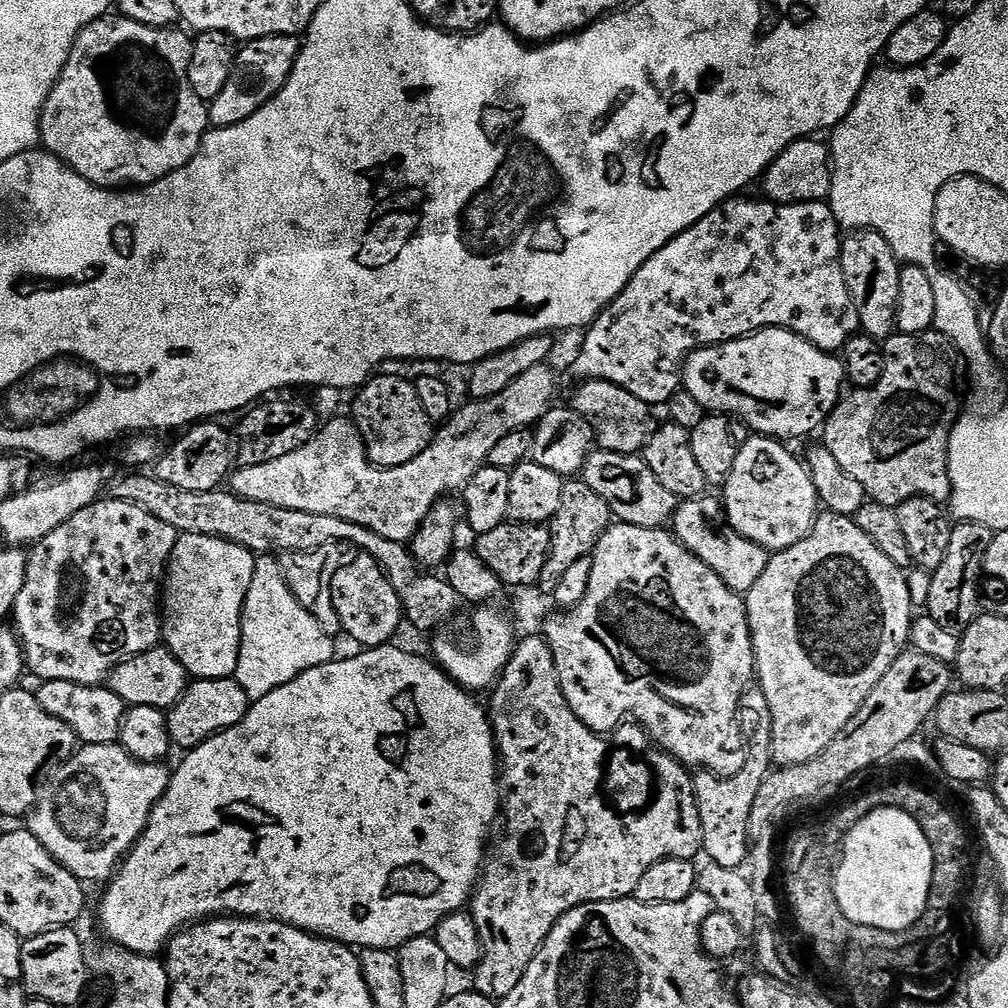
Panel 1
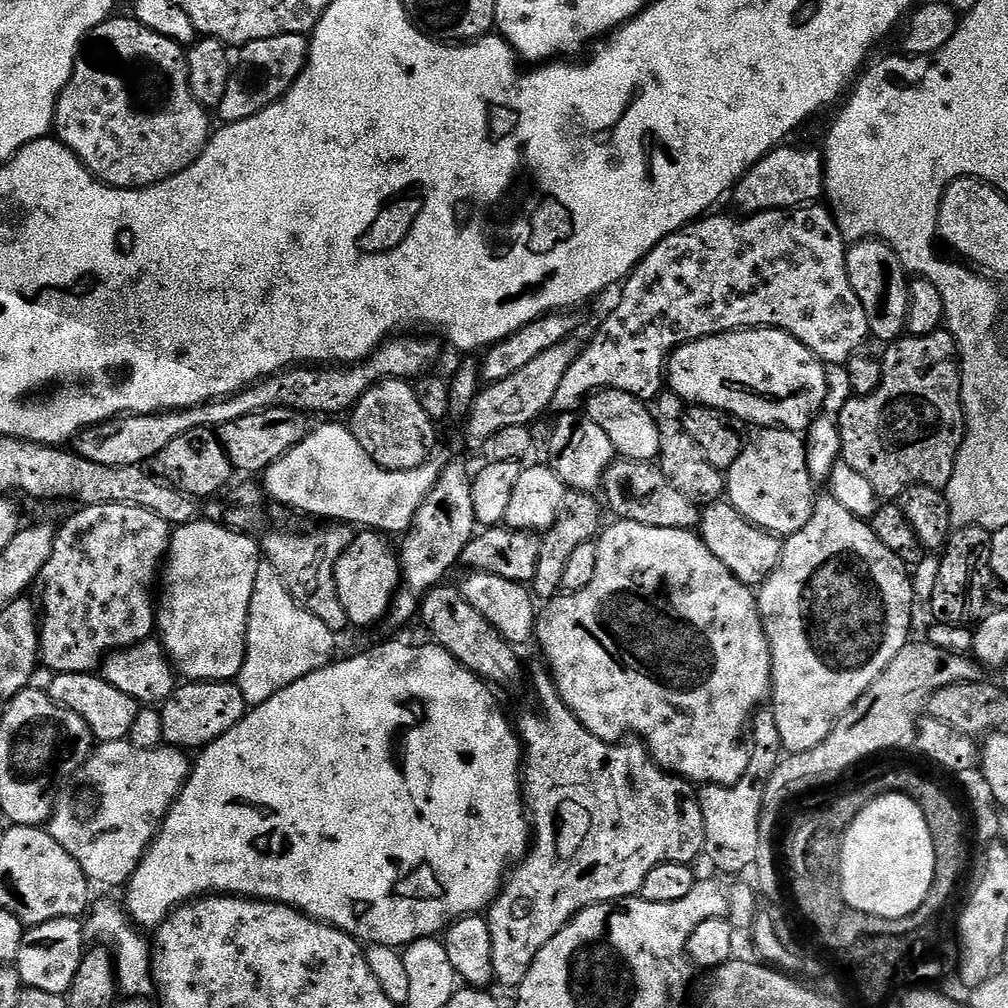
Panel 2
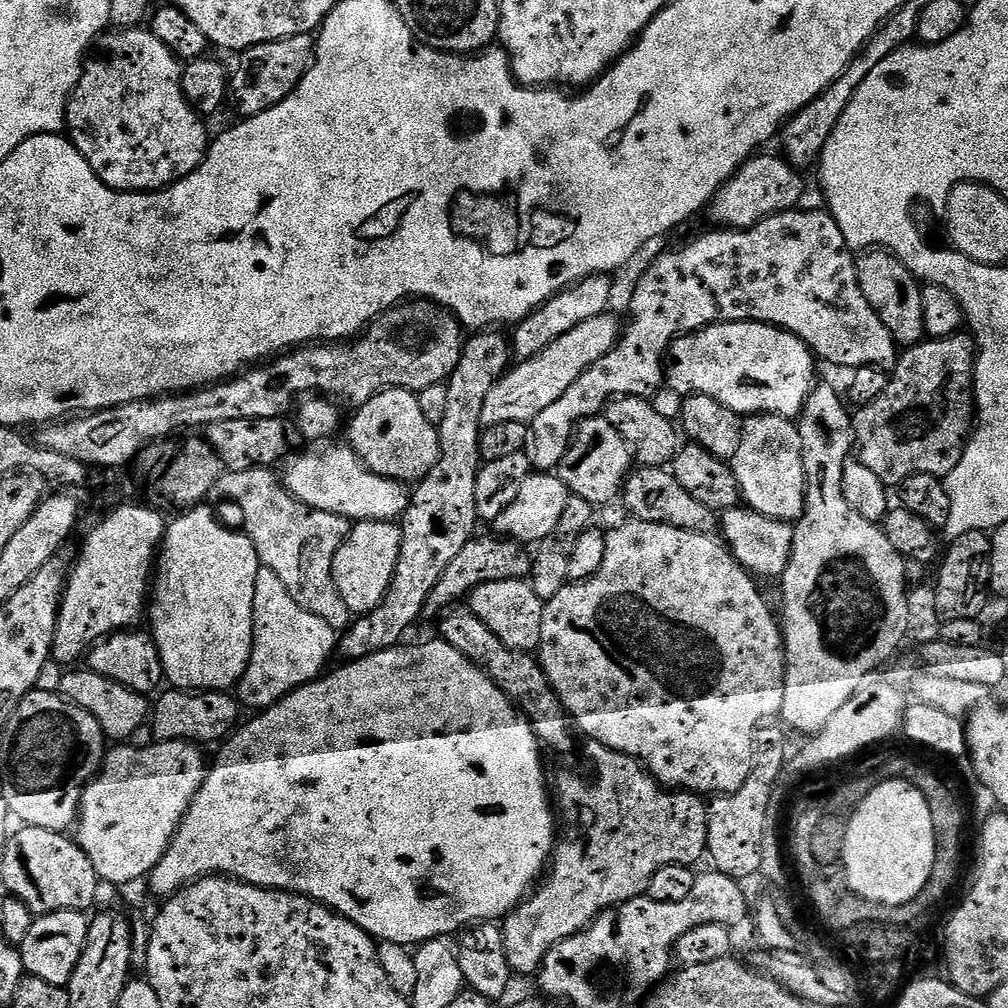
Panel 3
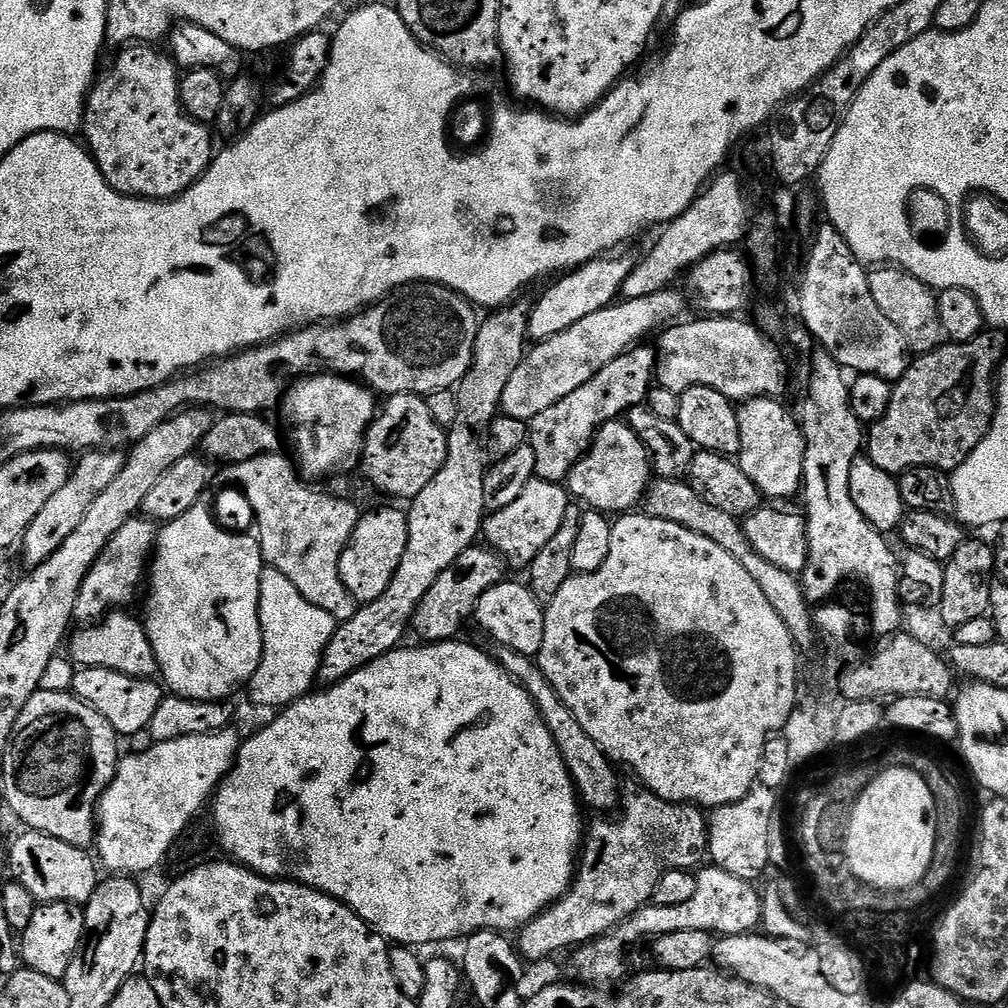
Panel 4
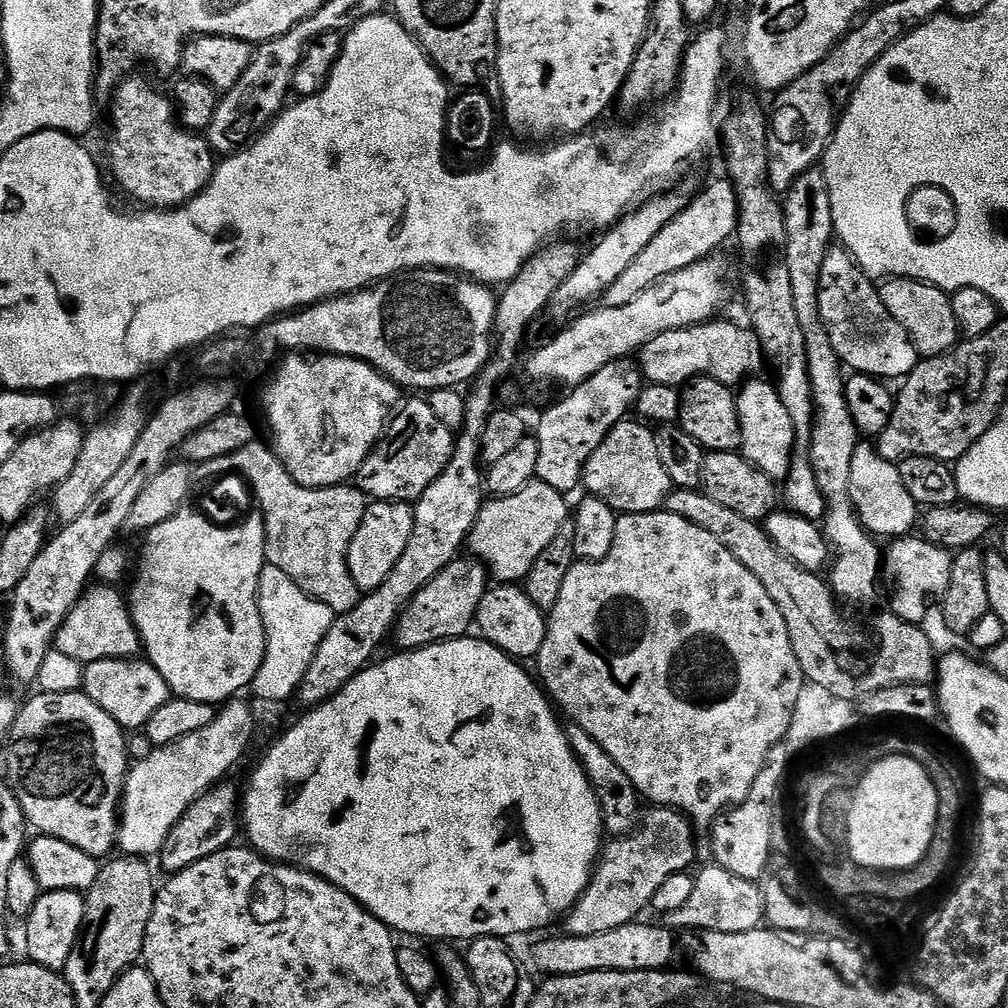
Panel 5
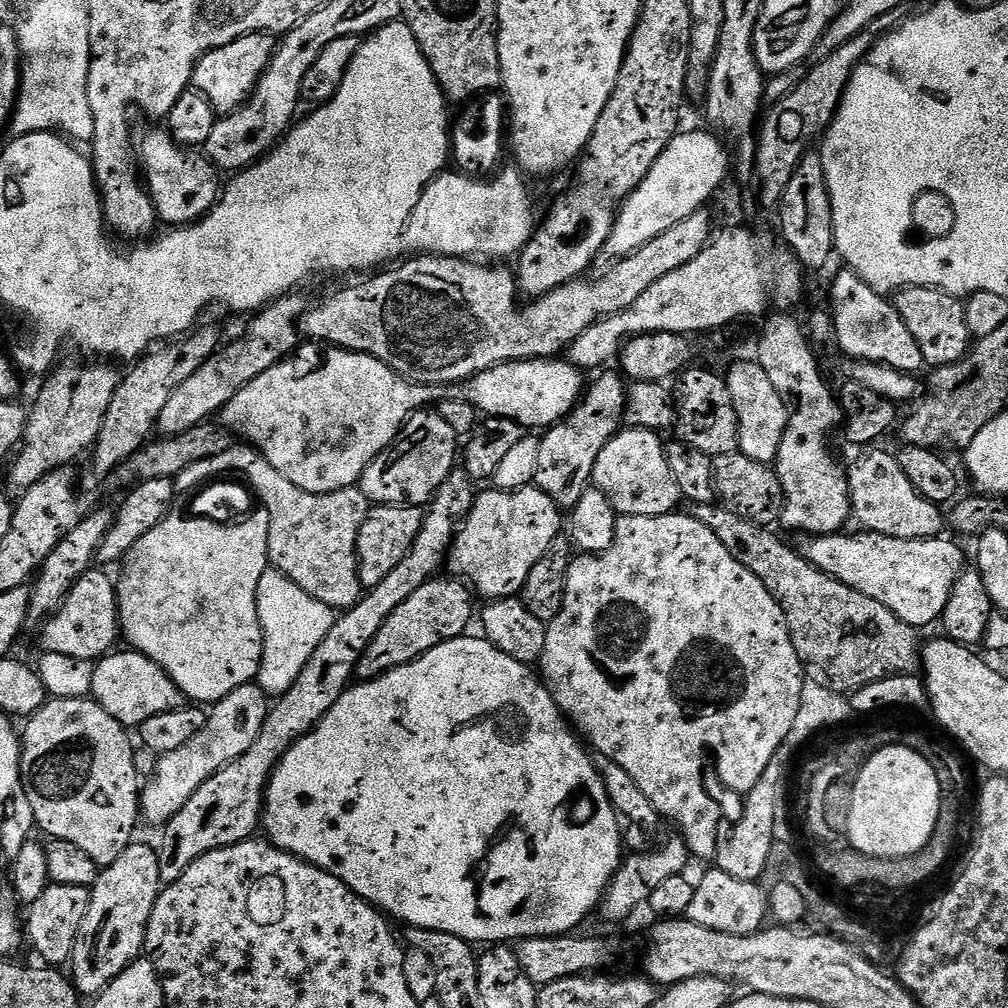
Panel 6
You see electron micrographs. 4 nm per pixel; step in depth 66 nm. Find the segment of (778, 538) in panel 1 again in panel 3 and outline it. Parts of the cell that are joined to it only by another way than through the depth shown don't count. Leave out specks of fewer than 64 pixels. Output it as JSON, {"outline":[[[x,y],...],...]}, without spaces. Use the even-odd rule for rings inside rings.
{"outline":[[[763,414],[747,417],[742,423],[742,446],[738,454],[732,457],[732,473],[738,478],[743,503],[758,514],[775,520],[799,521],[804,514],[804,459],[802,458],[802,438],[799,427],[789,417]]]}

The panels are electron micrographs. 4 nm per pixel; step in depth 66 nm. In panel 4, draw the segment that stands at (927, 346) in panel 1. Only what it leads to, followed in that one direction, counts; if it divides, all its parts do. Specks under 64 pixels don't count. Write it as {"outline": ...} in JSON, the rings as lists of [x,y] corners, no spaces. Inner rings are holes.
{"outline":[[[981,334],[976,336],[973,340],[966,341],[965,344],[944,342],[941,343],[940,347],[934,350],[919,353],[919,355],[909,363],[906,374],[902,374],[902,378],[892,384],[892,397],[890,398],[890,406],[886,410],[886,414],[882,414],[882,418],[875,420],[867,429],[867,459],[872,460],[874,466],[878,466],[882,471],[891,472],[893,474],[903,474],[909,472],[912,468],[941,468],[944,472],[949,474],[955,472],[956,467],[972,454],[972,451],[978,446],[978,442],[982,442],[982,438],[988,433],[988,429],[992,427],[992,417],[996,415],[994,381],[997,379],[998,369],[1002,361],[1005,359],[1003,339],[1005,340],[1005,337],[1000,334]]]}

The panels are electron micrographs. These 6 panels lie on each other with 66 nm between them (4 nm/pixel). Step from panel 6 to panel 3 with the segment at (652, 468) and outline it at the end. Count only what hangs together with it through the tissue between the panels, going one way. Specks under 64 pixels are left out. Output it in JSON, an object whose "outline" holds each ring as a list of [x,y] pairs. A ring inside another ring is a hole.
{"outline":[[[601,414],[590,416],[577,424],[576,431],[572,433],[572,442],[560,463],[558,475],[571,495],[586,498],[586,502],[600,506],[621,495],[624,482],[633,468],[632,448],[622,438],[622,434],[610,426],[607,415]]]}

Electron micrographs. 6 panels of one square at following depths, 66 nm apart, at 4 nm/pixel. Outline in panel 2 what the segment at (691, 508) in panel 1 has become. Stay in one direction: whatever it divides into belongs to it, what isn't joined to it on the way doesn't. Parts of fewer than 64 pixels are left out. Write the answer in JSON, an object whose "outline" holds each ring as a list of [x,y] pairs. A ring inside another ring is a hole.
{"outline":[[[727,502],[709,504],[703,509],[698,525],[699,535],[703,536],[706,546],[735,574],[743,584],[759,586],[778,566],[784,549],[781,537],[773,532],[764,532],[755,528],[734,505]]]}

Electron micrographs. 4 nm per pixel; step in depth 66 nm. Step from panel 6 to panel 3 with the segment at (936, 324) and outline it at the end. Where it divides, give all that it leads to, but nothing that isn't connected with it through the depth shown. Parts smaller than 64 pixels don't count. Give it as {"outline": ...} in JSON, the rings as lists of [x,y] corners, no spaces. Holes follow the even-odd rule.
{"outline":[[[868,250],[857,259],[856,273],[862,294],[866,294],[866,302],[874,306],[878,318],[882,318],[886,330],[890,330],[897,345],[911,346],[925,339],[922,284],[900,259],[883,250]]]}

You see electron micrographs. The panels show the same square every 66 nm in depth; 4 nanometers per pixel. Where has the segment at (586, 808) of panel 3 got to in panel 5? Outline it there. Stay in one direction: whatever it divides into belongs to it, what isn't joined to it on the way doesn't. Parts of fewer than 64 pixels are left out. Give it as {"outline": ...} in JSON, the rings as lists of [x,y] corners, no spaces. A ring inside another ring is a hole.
{"outline":[[[652,806],[649,809],[643,813],[634,834],[613,839],[613,844],[603,849],[592,881],[567,917],[567,931],[571,935],[597,936],[633,923],[639,917],[636,915],[651,905],[654,894],[666,878],[688,872],[691,864],[697,863],[698,832],[693,821],[675,808]]]}

